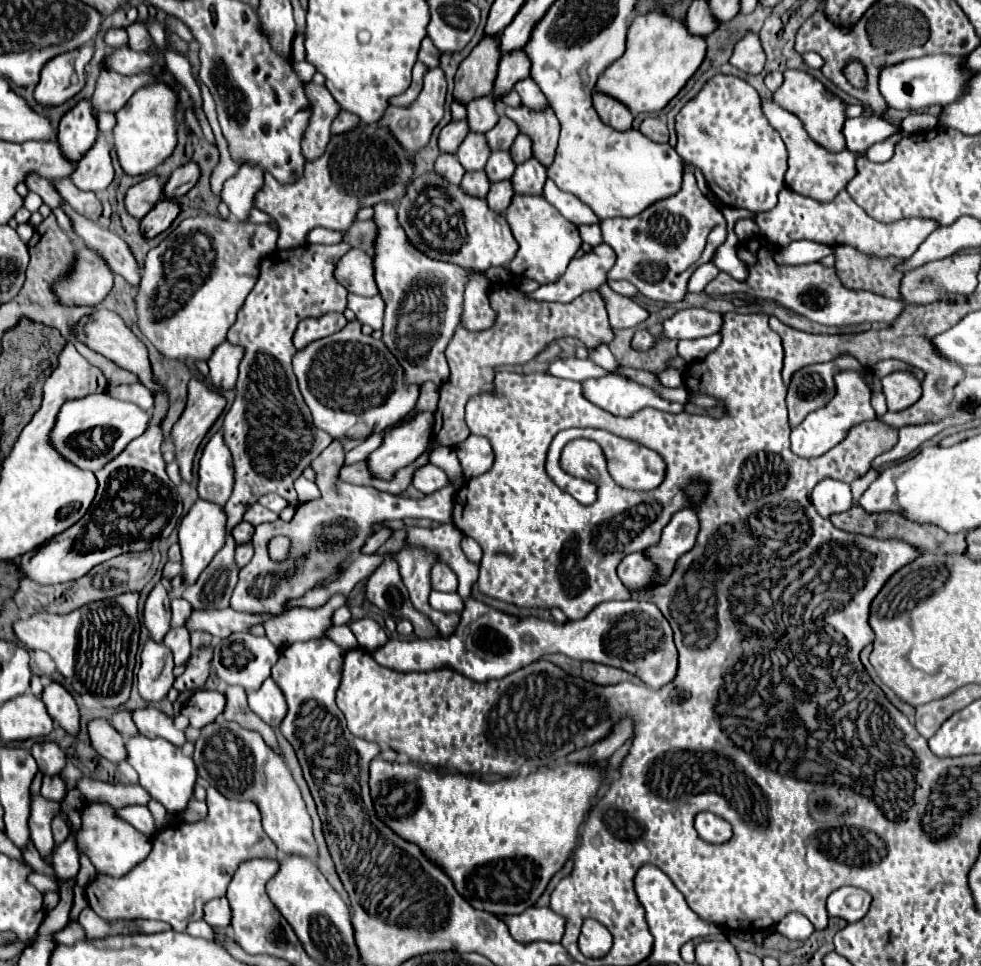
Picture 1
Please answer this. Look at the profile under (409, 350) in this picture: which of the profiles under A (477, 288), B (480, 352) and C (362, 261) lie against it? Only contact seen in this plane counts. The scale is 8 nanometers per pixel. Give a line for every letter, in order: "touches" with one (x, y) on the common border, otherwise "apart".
A: touches (462, 295)
B: touches (446, 358)
C: touches (373, 274)

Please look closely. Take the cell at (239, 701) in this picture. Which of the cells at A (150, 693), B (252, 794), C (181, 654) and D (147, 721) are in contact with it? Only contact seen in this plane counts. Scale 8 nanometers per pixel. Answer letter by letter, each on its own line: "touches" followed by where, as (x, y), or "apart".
A: apart
B: touches (253, 730)
C: apart
D: apart

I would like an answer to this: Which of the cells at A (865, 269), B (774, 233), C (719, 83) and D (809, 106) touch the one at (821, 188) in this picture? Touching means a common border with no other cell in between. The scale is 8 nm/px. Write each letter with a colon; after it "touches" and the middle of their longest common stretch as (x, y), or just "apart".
A: apart
B: touches (811, 196)
C: touches (781, 140)
D: touches (805, 128)

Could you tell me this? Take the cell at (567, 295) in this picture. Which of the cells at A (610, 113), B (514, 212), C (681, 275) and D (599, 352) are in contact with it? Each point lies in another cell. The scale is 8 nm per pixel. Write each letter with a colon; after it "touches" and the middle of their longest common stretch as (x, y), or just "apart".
A: apart
B: touches (561, 275)
C: touches (615, 257)
D: apart

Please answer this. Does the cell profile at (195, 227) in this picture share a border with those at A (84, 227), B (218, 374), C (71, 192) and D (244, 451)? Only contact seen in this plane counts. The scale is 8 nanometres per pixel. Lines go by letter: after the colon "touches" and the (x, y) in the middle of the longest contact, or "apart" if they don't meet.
A: touches (140, 277)
B: touches (215, 348)
C: apart
D: touches (249, 292)

